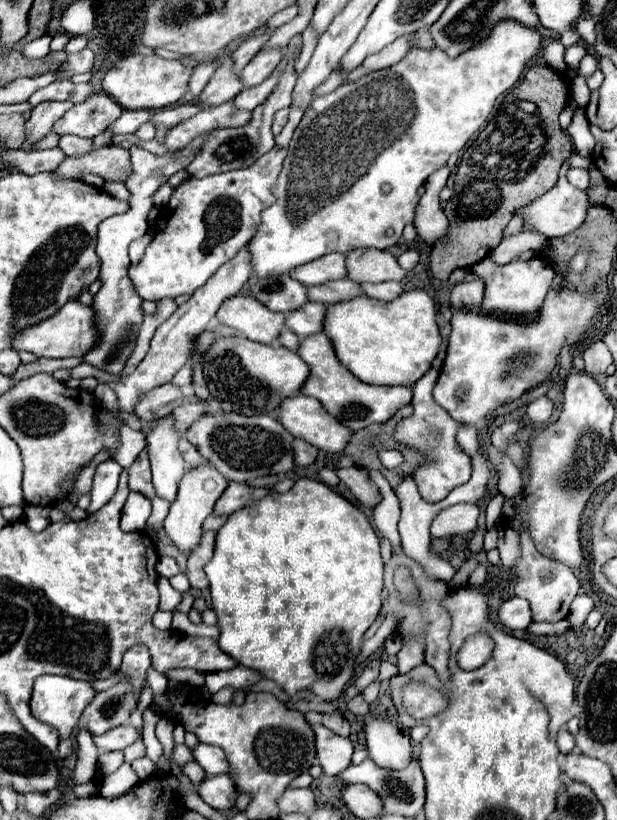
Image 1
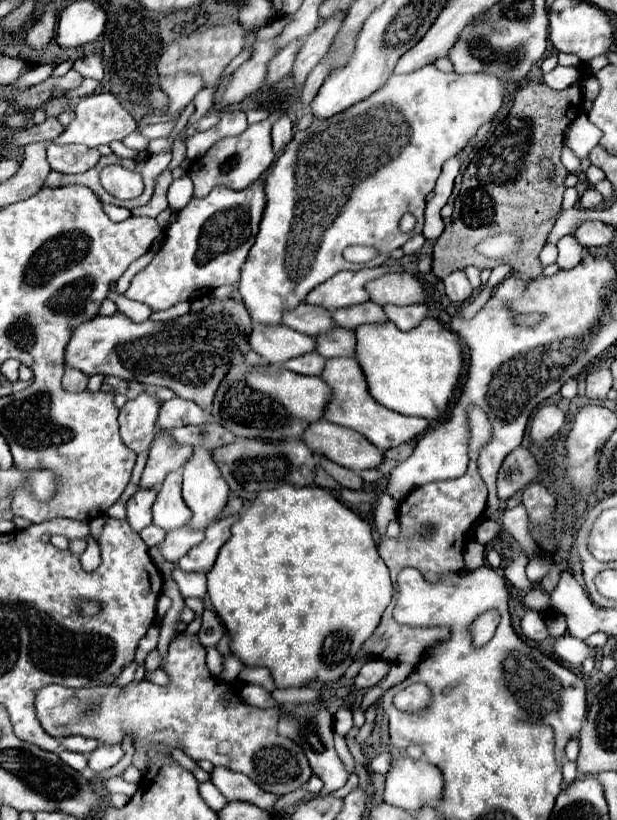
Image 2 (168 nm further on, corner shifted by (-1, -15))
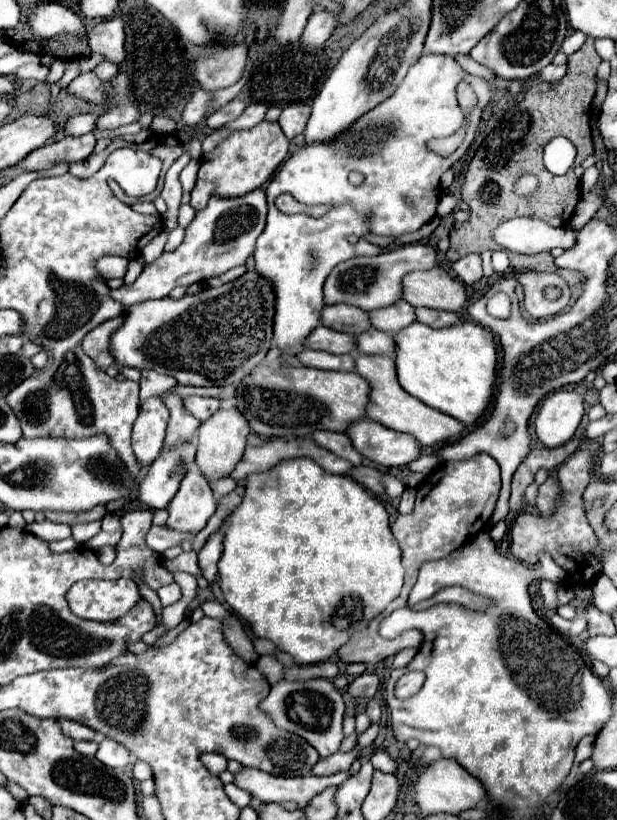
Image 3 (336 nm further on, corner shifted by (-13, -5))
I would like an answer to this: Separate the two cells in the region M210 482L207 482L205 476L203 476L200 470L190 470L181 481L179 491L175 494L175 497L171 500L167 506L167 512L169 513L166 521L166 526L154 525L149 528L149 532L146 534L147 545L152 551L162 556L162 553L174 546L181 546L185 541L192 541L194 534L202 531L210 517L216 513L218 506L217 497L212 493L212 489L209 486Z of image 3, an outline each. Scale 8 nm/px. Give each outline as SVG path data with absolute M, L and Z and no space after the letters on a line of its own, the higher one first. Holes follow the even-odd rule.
M190 470L181 481L179 491L167 506L166 526L174 532L196 534L216 513L217 497L200 470Z
M154 525L149 528L149 532L146 534L147 545L152 551L162 556L162 553L174 546L181 546L185 541L192 541L194 534L184 534L174 532L174 529L170 529L168 526Z

